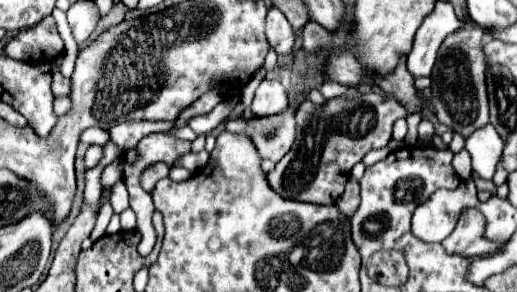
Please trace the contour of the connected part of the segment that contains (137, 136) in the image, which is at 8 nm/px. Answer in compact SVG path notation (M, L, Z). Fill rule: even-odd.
M122 122L110 128L110 136L120 150L126 150L126 140L130 146L136 146L146 134L166 132L174 128L174 122Z

